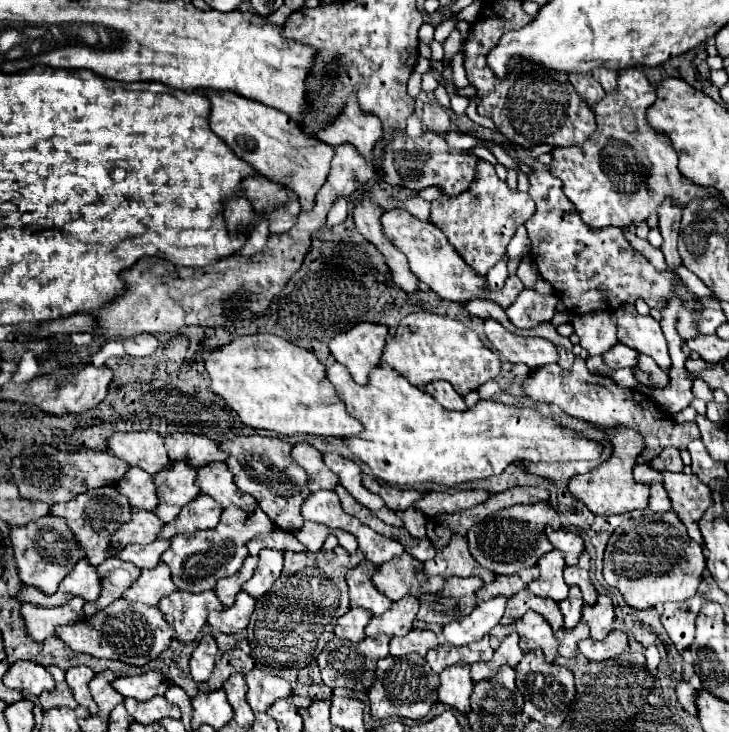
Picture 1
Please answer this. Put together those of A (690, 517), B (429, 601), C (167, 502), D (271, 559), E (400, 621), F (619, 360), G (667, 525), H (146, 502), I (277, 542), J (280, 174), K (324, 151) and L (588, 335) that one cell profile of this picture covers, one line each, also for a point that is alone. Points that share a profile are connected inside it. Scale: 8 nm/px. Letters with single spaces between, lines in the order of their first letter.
A
B
C
D
E
F
G
H
I
J K
L

